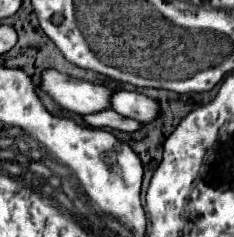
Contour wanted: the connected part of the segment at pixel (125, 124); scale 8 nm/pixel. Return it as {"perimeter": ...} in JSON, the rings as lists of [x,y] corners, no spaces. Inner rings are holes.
{"perimeter":[[[104,110],[92,116],[84,116],[84,120],[92,126],[92,128],[106,128],[106,130],[120,130],[120,132],[136,132],[142,128],[140,122],[126,118],[114,110]]]}

